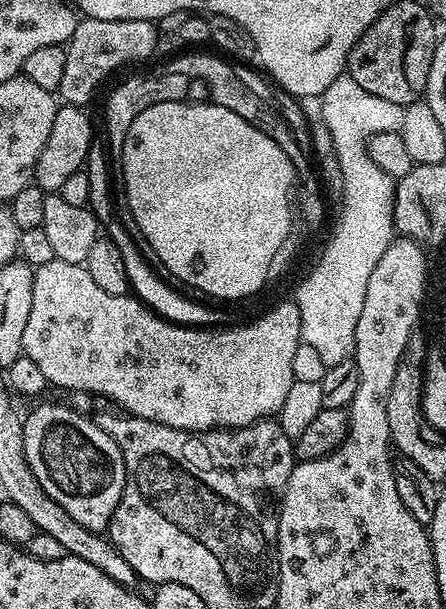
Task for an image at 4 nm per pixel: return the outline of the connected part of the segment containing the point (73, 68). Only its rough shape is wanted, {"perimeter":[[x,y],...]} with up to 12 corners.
{"perimeter":[[78,18],[57,91],[85,105],[157,47],[154,20]]}

